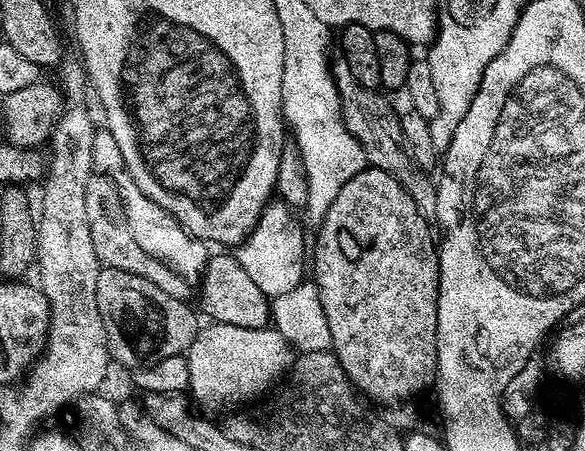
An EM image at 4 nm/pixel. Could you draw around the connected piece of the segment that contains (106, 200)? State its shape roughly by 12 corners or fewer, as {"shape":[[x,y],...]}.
{"shape":[[92,173],[85,216],[104,267],[133,272],[174,298],[189,283],[149,256],[121,217],[115,187]]}

